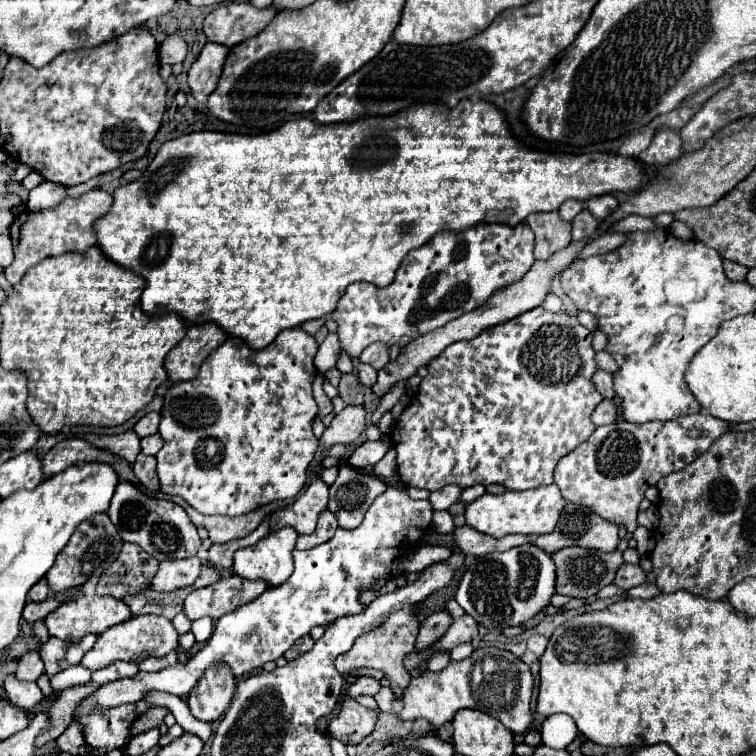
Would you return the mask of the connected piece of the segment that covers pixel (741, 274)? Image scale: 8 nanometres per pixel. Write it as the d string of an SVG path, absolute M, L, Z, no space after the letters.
M724 260L724 272L726 272L726 276L728 276L730 280L742 282L742 280L746 278L748 268L744 268L742 264L736 264L736 262L732 262L732 260Z

